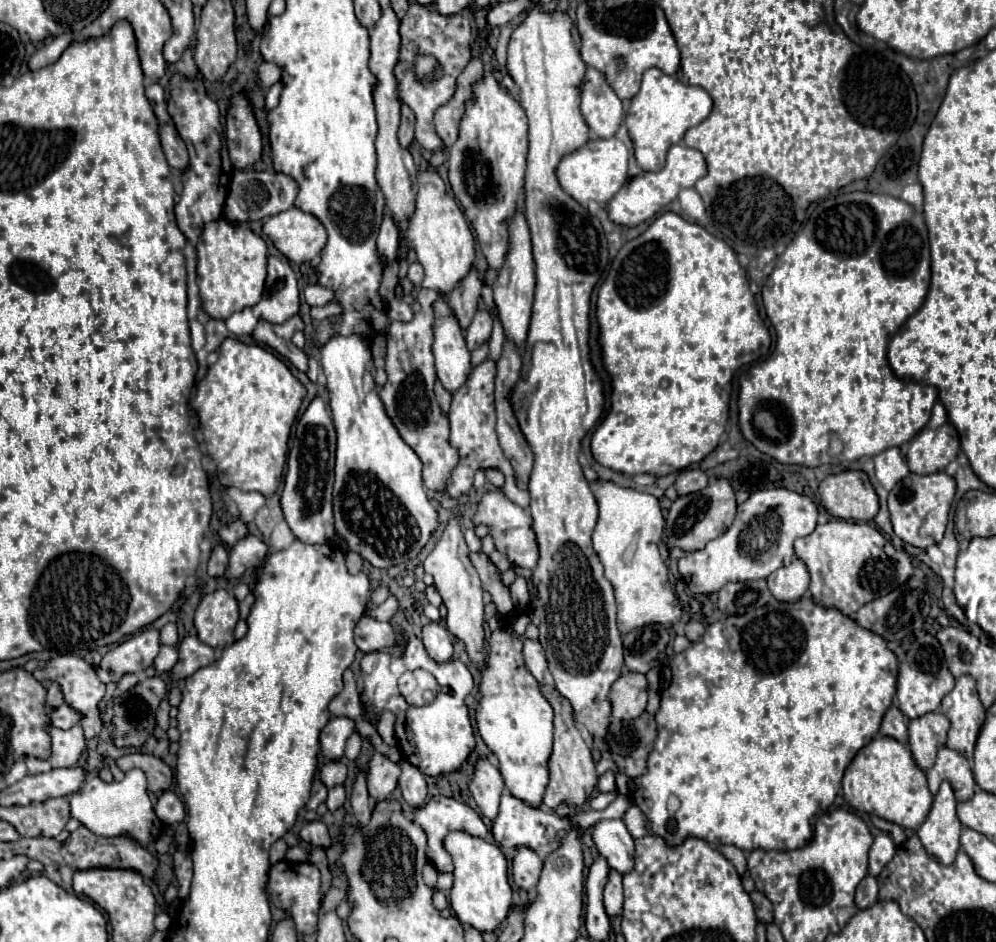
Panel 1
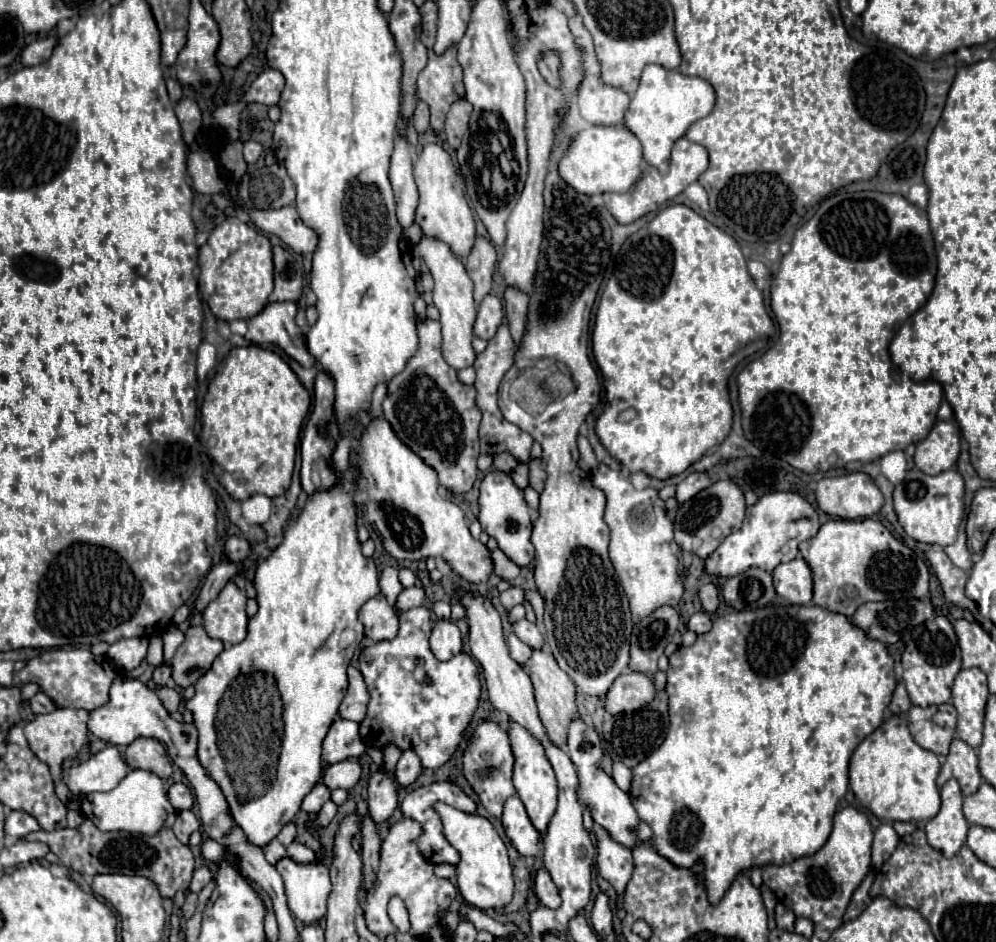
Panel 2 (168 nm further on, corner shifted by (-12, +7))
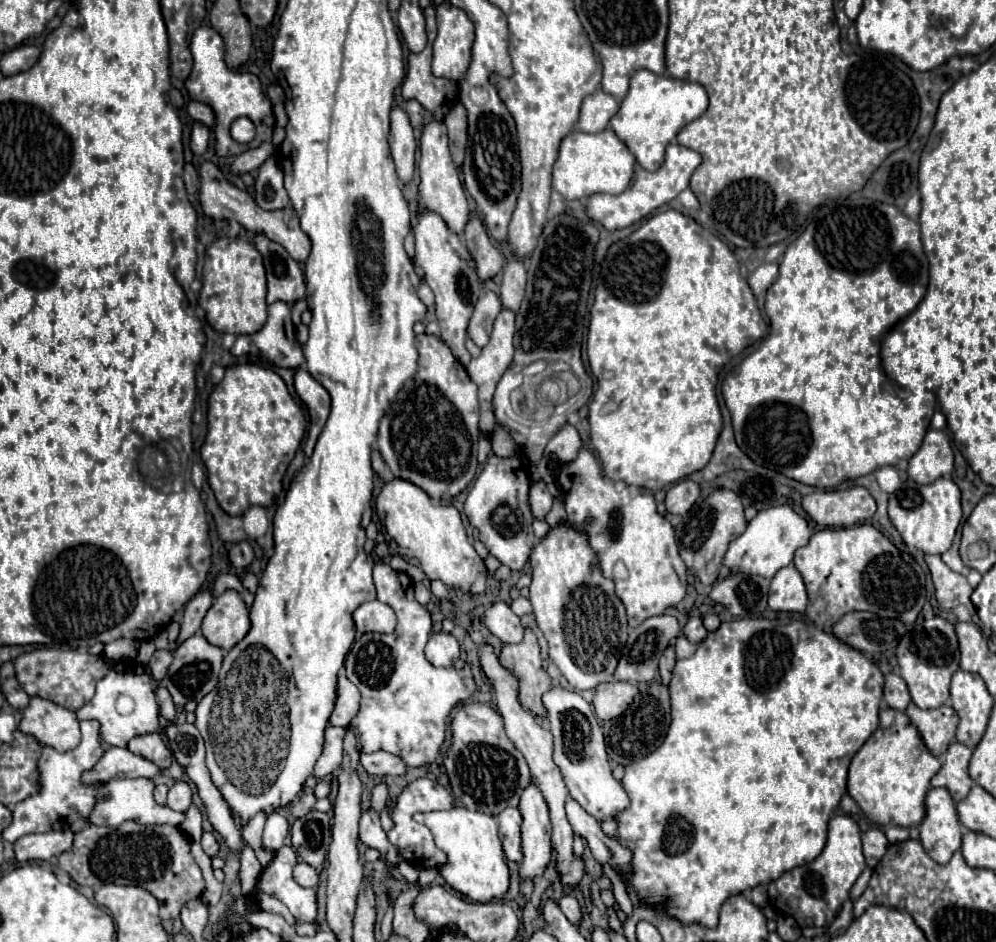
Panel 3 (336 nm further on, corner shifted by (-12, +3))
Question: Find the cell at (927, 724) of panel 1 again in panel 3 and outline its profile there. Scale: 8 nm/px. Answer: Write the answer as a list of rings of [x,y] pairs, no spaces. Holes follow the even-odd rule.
[[[909,703],[905,713],[911,719],[911,723],[917,727],[925,747],[935,757],[943,755],[955,739],[955,729],[957,729],[957,723],[959,723],[957,713],[949,705],[923,711],[915,703]]]

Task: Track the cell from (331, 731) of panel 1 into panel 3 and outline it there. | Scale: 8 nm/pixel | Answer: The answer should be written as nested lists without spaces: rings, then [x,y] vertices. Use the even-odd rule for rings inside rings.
[[[329,725],[325,731],[325,745],[323,745],[323,753],[315,765],[315,777],[323,779],[329,777],[333,771],[339,769],[341,759],[343,759],[343,737],[345,737],[345,727],[335,727]]]

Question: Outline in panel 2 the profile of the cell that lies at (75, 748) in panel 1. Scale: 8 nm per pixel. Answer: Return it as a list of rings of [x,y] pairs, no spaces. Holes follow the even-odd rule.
[[[55,709],[51,713],[35,715],[31,721],[25,721],[25,737],[29,741],[29,747],[43,763],[47,763],[51,767],[55,793],[63,803],[69,801],[71,792],[62,780],[61,761],[67,757],[75,757],[79,753],[79,749],[89,741],[87,719],[89,719],[89,713],[81,711],[81,709]]]

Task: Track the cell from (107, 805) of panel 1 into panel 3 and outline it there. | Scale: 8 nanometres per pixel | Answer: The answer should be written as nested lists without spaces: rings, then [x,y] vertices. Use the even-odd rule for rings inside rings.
[[[137,777],[137,779],[113,779],[99,787],[97,791],[97,805],[93,807],[89,821],[93,825],[105,825],[105,827],[119,827],[125,821],[135,821],[141,825],[179,825],[183,821],[183,813],[171,811],[167,805],[159,805],[153,797],[155,783],[147,777]]]

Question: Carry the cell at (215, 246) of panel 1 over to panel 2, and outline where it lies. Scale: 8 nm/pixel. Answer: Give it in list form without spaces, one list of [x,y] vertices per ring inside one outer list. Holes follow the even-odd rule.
[[[227,217],[221,225],[217,225],[209,241],[199,249],[199,289],[203,291],[203,297],[211,309],[211,313],[217,319],[223,321],[233,321],[233,319],[251,319],[253,315],[261,313],[261,309],[267,305],[267,297],[273,291],[273,253],[271,253],[271,243],[265,235],[253,231],[251,225],[241,223],[237,217]]]

